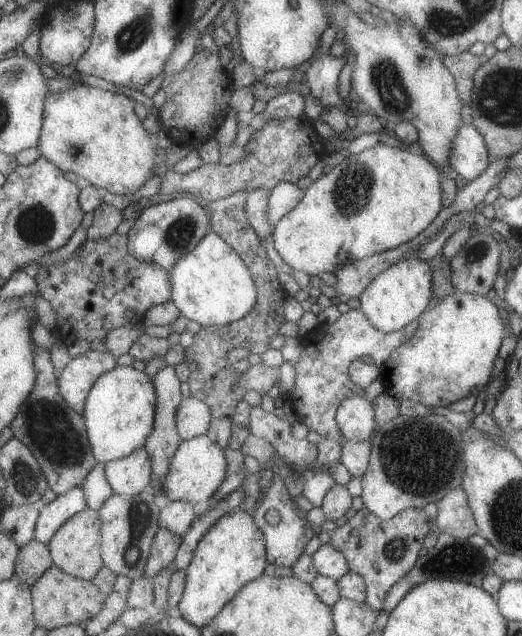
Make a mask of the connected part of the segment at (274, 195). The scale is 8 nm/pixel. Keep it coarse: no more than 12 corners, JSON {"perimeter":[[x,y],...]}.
{"perimeter":[[279,183],[268,197],[268,221],[276,225],[306,193],[296,183]]}

